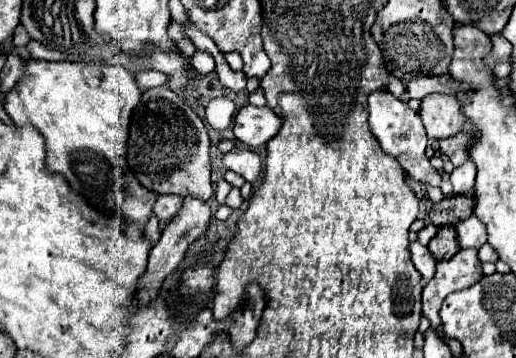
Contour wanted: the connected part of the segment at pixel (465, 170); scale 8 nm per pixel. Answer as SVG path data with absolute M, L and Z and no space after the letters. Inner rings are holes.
M467 159L461 167L455 167L451 173L451 183L455 187L455 195L465 195L475 185L475 163Z

